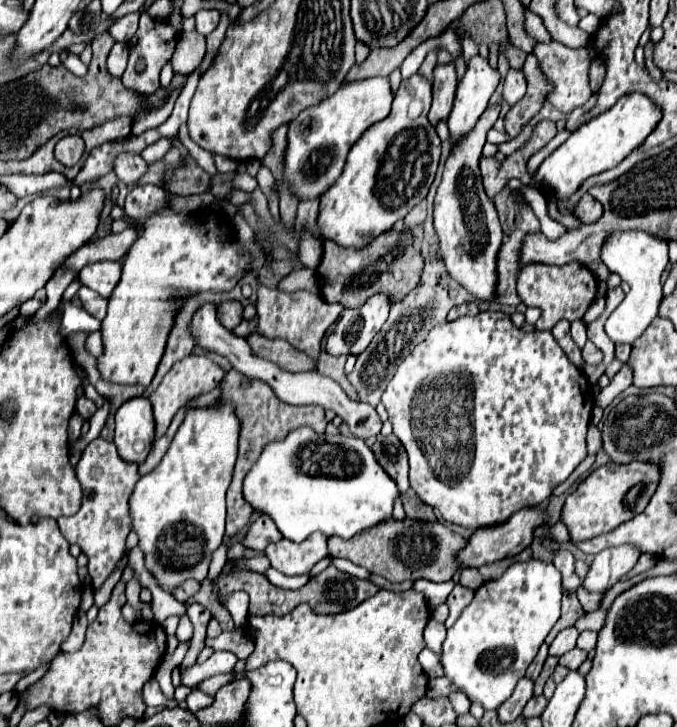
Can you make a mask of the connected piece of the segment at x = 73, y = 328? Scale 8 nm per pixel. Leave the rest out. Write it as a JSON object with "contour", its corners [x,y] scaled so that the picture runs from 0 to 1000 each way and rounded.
{"contour":[[[105,414],[93,418],[93,443],[90,443],[93,462],[102,462],[105,457],[140,457],[149,454],[149,443],[143,437],[134,437],[134,432],[123,424],[114,424]]]}

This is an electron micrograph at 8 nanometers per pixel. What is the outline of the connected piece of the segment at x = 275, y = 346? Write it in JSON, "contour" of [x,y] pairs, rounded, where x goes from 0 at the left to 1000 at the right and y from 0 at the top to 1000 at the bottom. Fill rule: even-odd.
{"contour":[[[371,459],[368,462],[368,476],[377,490],[386,490],[391,495],[406,498],[409,503],[427,509],[427,512],[456,512],[468,509],[468,498],[453,492],[451,484],[436,481],[430,473],[421,468],[397,468],[386,459]]]}

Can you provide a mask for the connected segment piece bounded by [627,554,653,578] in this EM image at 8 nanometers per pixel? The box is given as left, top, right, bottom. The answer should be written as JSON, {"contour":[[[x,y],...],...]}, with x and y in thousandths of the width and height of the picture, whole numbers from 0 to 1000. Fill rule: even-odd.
{"contour":[[[947,762],[947,768],[944,768],[941,779],[926,790],[926,795],[935,795],[935,792],[941,792],[941,790],[953,787],[953,784],[959,784],[962,779],[965,779],[965,765],[962,765],[962,762]]]}

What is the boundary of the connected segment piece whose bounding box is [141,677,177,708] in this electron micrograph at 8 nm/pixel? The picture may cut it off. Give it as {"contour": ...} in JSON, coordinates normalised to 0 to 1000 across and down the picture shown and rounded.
{"contour":[[[227,931],[214,941],[208,956],[217,971],[232,971],[232,974],[235,974],[235,971],[238,971],[238,974],[258,974],[258,971],[261,971],[261,963],[258,963],[258,960],[250,963],[250,960],[241,957],[241,952]]]}

